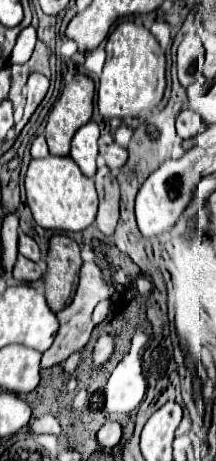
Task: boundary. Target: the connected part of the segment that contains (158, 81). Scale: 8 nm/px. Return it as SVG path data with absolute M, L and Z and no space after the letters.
M122 21L110 33L106 41L106 63L100 75L100 89L98 89L98 109L100 115L106 119L112 117L136 117L140 111L154 109L164 95L166 87L166 57L154 39L154 35L136 25L134 21Z

